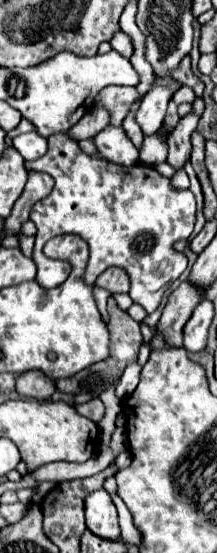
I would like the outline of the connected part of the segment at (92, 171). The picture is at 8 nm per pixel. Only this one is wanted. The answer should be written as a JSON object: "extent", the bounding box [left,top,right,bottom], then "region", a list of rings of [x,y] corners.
{"extent":[25,132,197,312],"region":[[[65,132],[49,136],[49,150],[45,156],[33,162],[25,162],[27,170],[39,170],[47,172],[55,180],[53,192],[39,200],[33,210],[31,210],[31,220],[37,226],[37,236],[35,236],[35,252],[33,252],[33,262],[37,264],[37,282],[43,288],[55,288],[55,280],[59,280],[59,270],[53,270],[53,262],[45,258],[43,246],[51,238],[59,234],[77,234],[89,244],[89,262],[83,274],[83,280],[89,284],[95,282],[95,278],[109,266],[119,266],[129,274],[131,288],[129,296],[133,302],[141,304],[147,312],[153,312],[165,290],[171,286],[173,280],[181,276],[181,272],[187,266],[187,256],[177,252],[173,244],[177,240],[187,240],[193,232],[195,226],[195,214],[197,214],[197,204],[195,196],[191,190],[177,190],[171,184],[171,178],[159,174],[155,168],[145,164],[133,164],[133,166],[121,166],[113,164],[107,160],[101,160],[97,156],[87,156],[79,150],[77,142],[65,136]]]}

